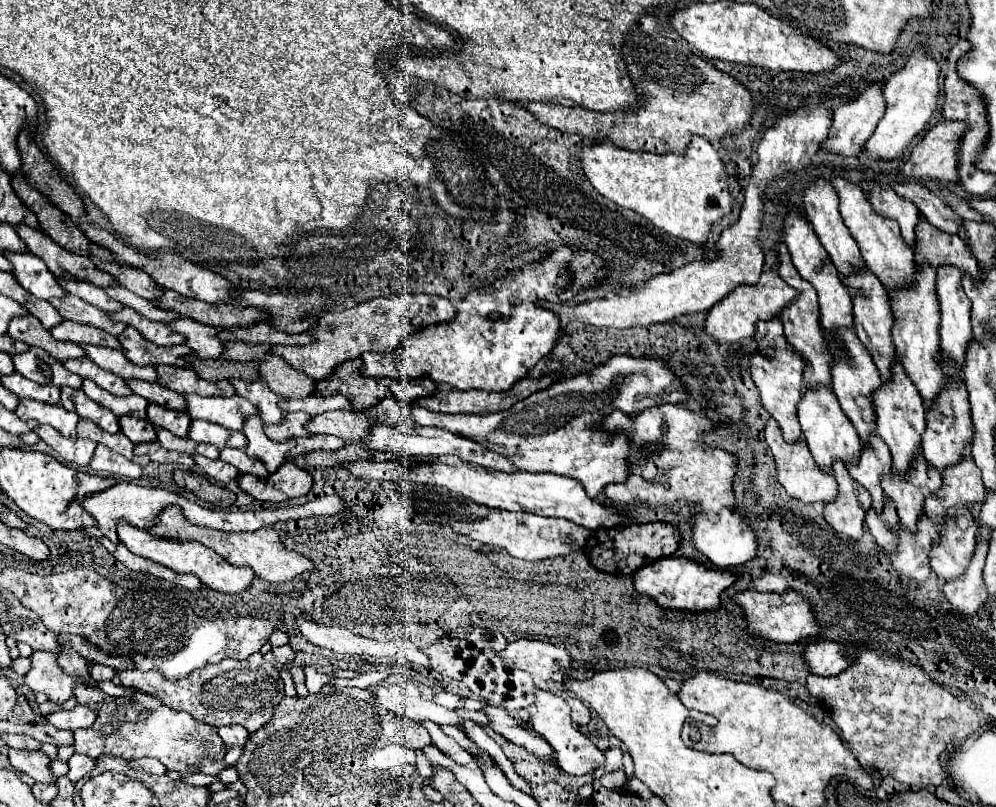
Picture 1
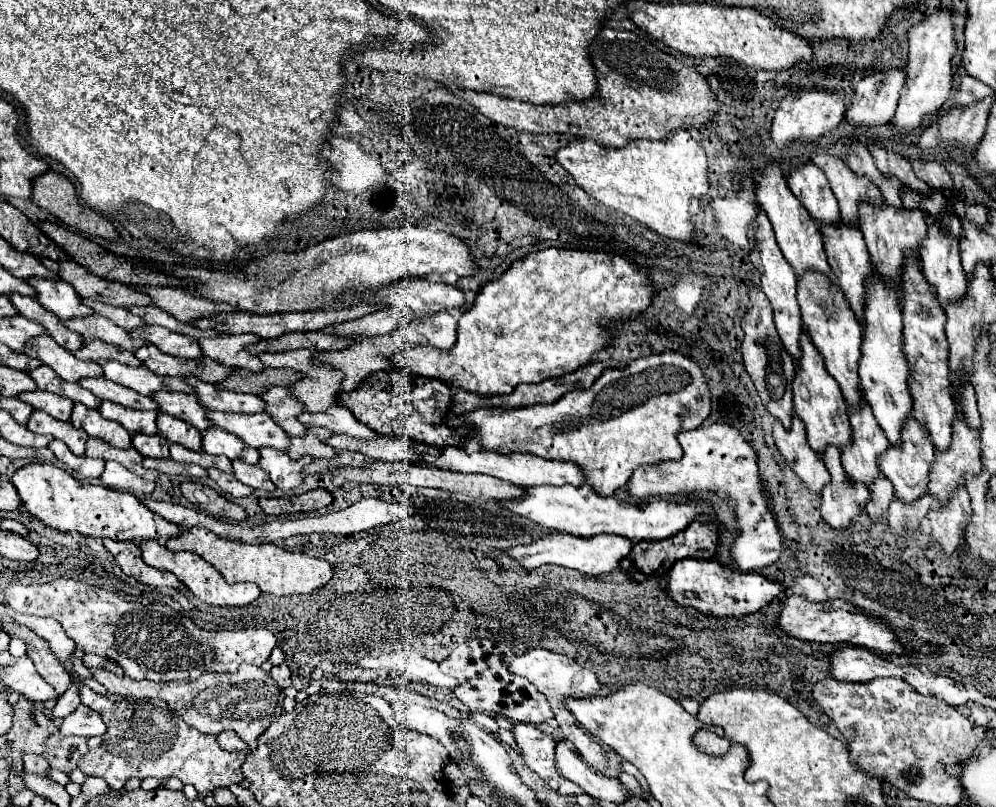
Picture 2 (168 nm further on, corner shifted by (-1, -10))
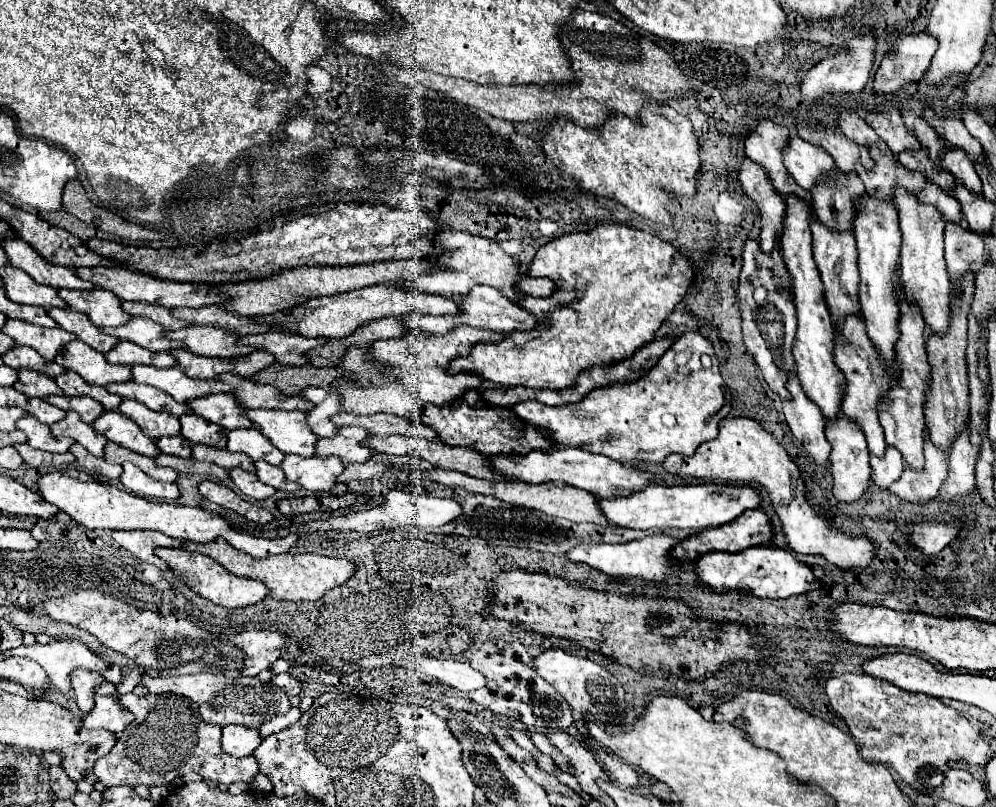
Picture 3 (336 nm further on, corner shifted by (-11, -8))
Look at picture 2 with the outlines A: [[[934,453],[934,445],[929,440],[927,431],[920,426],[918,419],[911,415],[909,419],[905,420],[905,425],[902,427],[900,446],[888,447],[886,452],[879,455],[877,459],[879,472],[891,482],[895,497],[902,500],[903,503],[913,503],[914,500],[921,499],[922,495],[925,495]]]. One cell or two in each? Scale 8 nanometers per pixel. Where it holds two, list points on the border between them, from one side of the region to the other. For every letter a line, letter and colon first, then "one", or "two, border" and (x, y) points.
A: one

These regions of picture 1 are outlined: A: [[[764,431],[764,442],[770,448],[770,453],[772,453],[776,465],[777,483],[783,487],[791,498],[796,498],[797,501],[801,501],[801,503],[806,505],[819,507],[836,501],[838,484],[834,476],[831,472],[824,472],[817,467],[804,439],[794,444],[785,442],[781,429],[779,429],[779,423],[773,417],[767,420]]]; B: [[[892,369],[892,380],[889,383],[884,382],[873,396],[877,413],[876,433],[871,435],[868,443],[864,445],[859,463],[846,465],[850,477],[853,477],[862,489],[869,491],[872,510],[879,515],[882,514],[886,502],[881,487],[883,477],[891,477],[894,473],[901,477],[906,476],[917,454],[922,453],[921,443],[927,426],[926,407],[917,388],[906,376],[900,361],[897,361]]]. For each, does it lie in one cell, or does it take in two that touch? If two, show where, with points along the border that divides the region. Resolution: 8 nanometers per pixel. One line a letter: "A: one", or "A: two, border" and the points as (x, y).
A: one
B: two, border (876, 433), (889, 450), (895, 472)

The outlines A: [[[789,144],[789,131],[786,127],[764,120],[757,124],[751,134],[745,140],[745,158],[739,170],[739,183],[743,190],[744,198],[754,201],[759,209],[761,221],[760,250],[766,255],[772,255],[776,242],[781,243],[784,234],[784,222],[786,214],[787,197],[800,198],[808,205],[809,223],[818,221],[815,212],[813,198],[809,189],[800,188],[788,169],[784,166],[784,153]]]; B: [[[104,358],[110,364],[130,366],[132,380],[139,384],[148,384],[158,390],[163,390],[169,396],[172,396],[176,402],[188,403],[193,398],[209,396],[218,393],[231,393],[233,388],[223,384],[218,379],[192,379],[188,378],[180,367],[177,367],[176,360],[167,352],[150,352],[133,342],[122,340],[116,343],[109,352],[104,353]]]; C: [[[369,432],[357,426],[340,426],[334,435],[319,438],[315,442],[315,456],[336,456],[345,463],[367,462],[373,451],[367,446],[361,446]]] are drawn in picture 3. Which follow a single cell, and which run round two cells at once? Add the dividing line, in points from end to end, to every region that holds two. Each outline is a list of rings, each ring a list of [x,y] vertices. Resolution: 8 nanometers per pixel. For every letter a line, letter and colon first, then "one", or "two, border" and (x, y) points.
A: two, border (745, 157), (751, 159), (764, 171), (772, 188), (784, 201)
B: two, border (175, 365), (156, 367), (154, 365), (133, 363), (130, 366)
C: one

